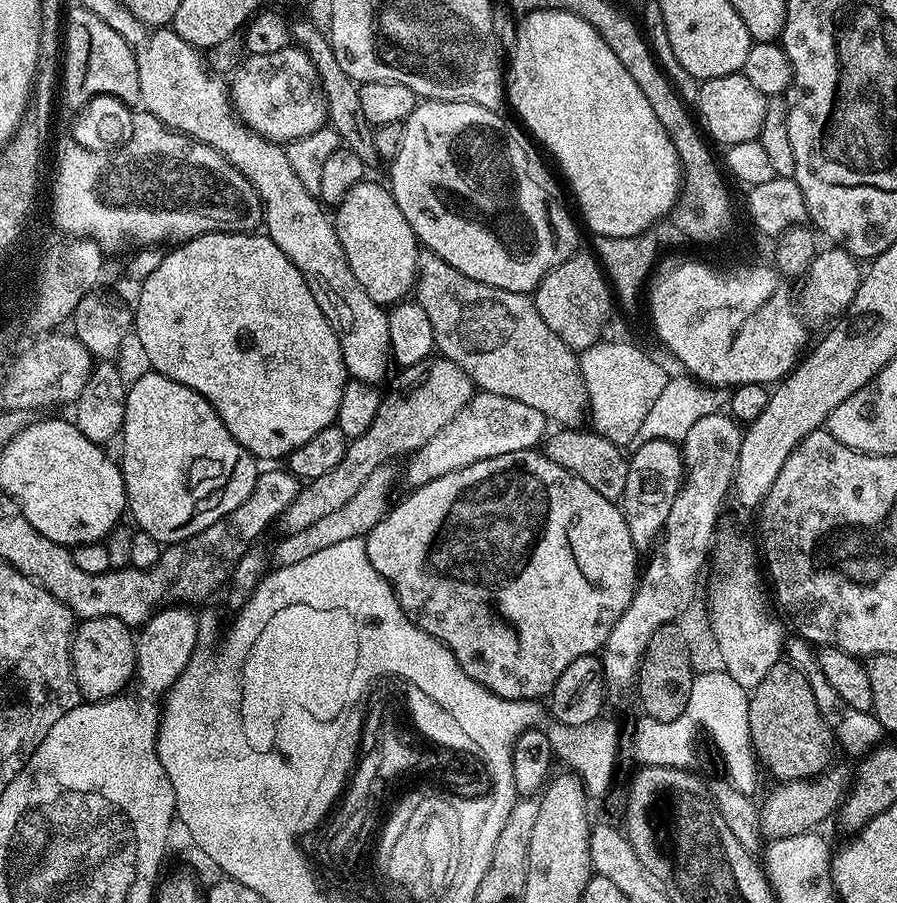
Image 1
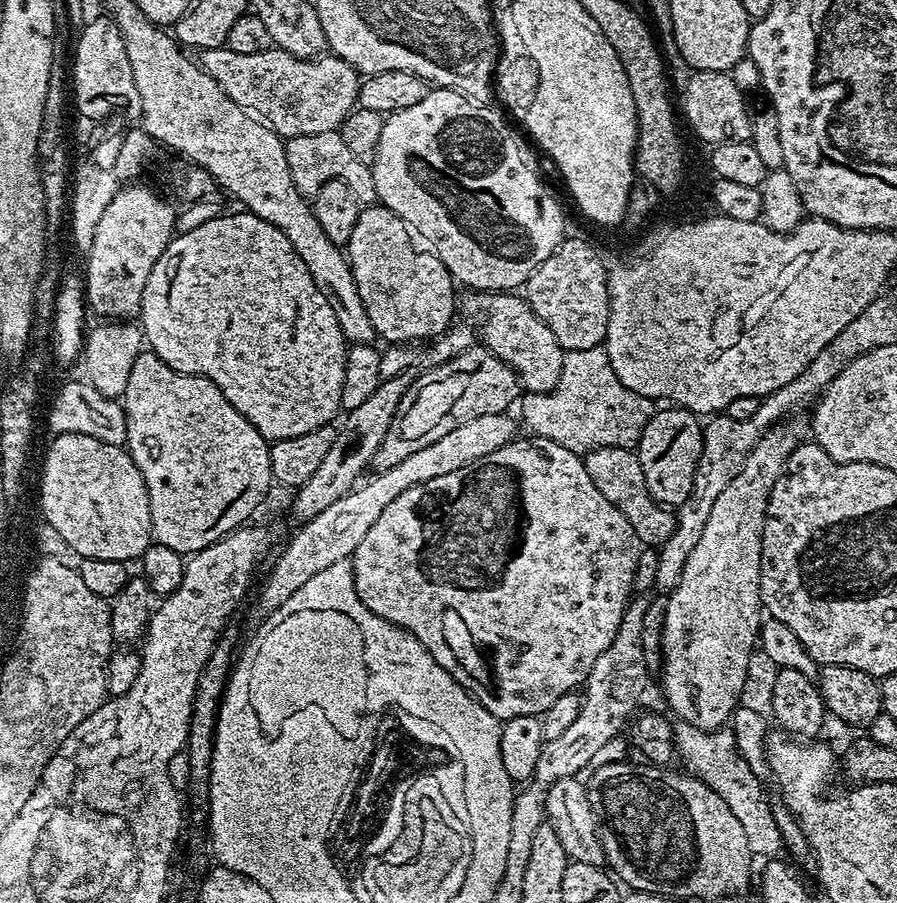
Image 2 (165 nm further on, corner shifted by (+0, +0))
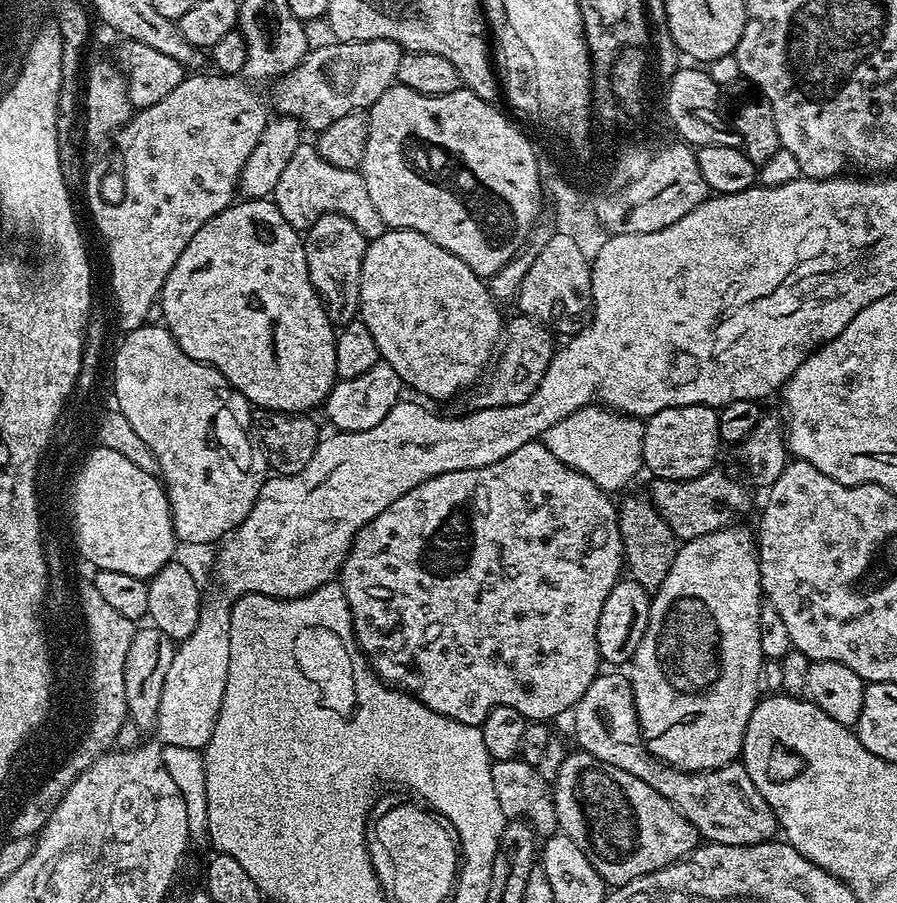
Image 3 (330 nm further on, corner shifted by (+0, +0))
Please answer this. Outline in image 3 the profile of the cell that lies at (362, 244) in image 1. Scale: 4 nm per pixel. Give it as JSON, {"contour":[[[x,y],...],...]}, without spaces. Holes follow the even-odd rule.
{"contour":[[[409,228],[385,230],[378,238],[368,241],[368,249],[362,258],[362,294],[360,295],[358,319],[364,323],[366,330],[370,330],[374,343],[378,345],[381,361],[392,366],[402,384],[409,389],[412,387],[414,391],[421,392],[422,395],[429,396],[432,400],[448,400],[451,396],[466,391],[476,379],[479,381],[485,375],[489,365],[493,363],[498,352],[498,345],[504,335],[506,320],[505,317],[500,317],[500,311],[502,311],[501,305],[480,275],[474,270],[470,270],[470,266],[466,266],[466,262],[462,262],[462,258],[458,258],[442,246],[438,246],[438,242],[417,232],[412,232]]]}

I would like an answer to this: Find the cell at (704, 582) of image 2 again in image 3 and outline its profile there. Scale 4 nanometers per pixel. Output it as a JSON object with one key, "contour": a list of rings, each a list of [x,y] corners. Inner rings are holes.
{"contour":[[[729,526],[706,534],[702,538],[685,540],[679,545],[679,552],[674,558],[674,564],[666,575],[662,586],[651,597],[649,606],[649,622],[645,633],[642,634],[642,642],[638,642],[638,650],[630,661],[630,681],[633,690],[633,700],[636,703],[637,720],[643,736],[643,744],[657,760],[671,764],[673,768],[679,768],[682,772],[703,774],[733,763],[743,753],[744,735],[746,726],[750,722],[750,714],[754,710],[758,697],[761,695],[760,664],[765,663],[760,645],[760,605],[762,603],[762,589],[760,587],[760,557],[758,544],[746,529],[741,526]]]}

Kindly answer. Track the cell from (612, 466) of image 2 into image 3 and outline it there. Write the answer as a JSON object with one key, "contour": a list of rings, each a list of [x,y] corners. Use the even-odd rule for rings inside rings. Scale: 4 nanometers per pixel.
{"contour":[[[720,466],[703,472],[693,480],[653,479],[650,499],[680,542],[693,540],[735,525],[739,516],[744,516],[751,510],[752,496],[748,493],[749,485],[741,480],[735,480],[730,473],[723,472]]]}

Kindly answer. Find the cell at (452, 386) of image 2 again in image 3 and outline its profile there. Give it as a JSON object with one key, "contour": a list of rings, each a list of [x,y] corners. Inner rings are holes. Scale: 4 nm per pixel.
{"contour":[[[516,314],[513,320],[509,319],[504,325],[502,351],[495,357],[494,367],[483,381],[484,389],[476,396],[475,407],[501,408],[504,404],[514,406],[518,402],[526,402],[526,398],[538,390],[538,382],[546,378],[546,370],[557,350],[552,339],[553,333],[539,320],[523,314]]]}

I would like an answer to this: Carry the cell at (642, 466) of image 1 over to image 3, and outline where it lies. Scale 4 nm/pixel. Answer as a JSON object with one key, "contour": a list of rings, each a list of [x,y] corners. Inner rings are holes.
{"contour":[[[704,404],[694,406],[674,406],[666,410],[658,410],[658,414],[647,417],[644,425],[644,454],[643,467],[652,471],[658,480],[693,480],[709,471],[717,463],[716,451],[722,448],[722,441],[718,434],[719,411],[707,408]]]}

